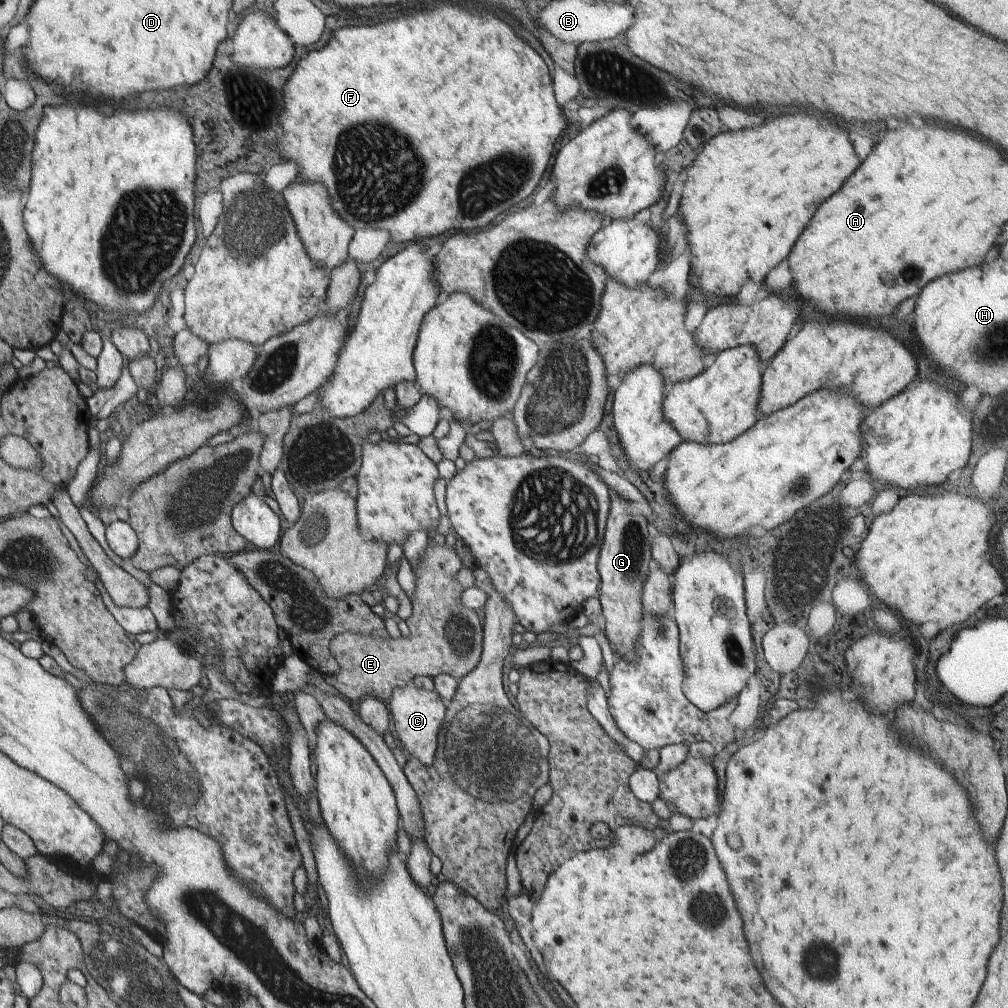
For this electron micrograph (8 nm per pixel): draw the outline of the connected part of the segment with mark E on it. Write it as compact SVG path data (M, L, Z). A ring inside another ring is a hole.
M430 541L428 543L428 548L426 548L424 554L422 554L418 568L413 569L412 572L415 576L416 588L412 595L412 604L413 604L413 615L410 616L408 620L408 625L410 629L410 636L398 636L398 638L386 638L383 640L381 637L374 637L371 635L364 635L363 633L352 633L352 632L344 632L334 636L334 639L330 642L330 652L332 652L332 656L334 656L336 662L338 662L340 669L337 674L323 674L323 678L327 684L334 687L339 695L345 699L353 699L353 698L364 698L366 696L376 696L379 700L384 702L389 701L390 696L392 696L392 692L396 686L406 686L411 681L413 681L418 675L427 675L432 678L442 675L443 673L447 673L449 676L454 676L456 680L461 681L467 673L470 673L478 664L479 659L481 658L481 653L483 650L483 625L482 620L478 617L478 614L471 610L470 608L466 608L464 604L462 604L462 600L460 600L460 596L462 596L464 589L456 580L456 574L459 572L460 568L463 567L462 560L457 556L455 550L452 546L448 546L444 544L439 546L438 544Z

